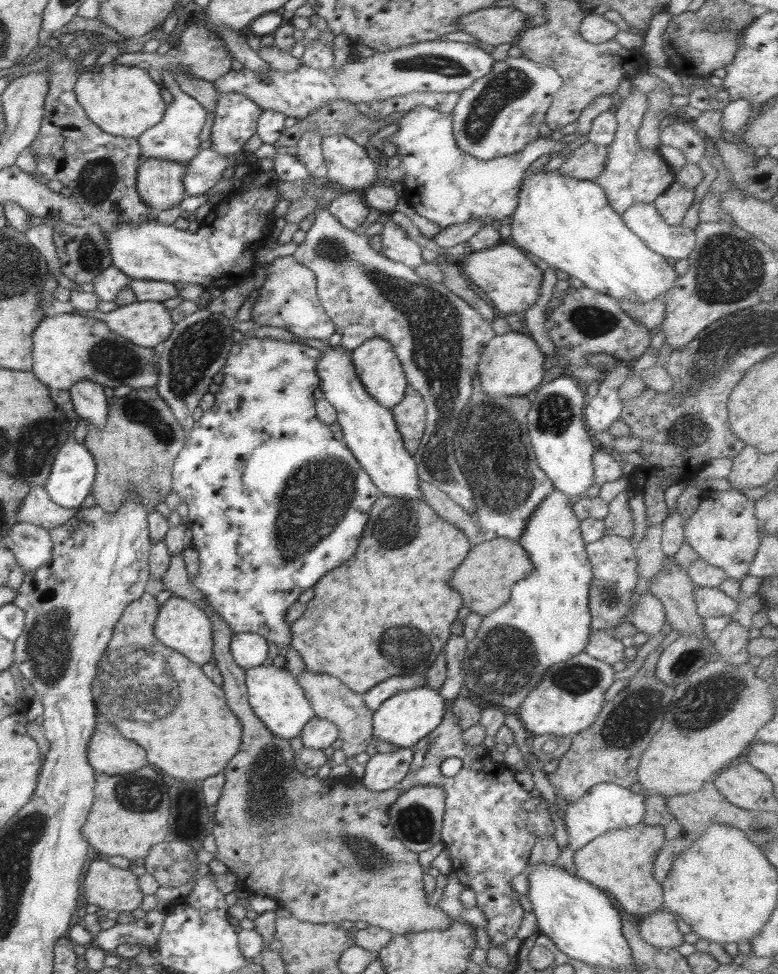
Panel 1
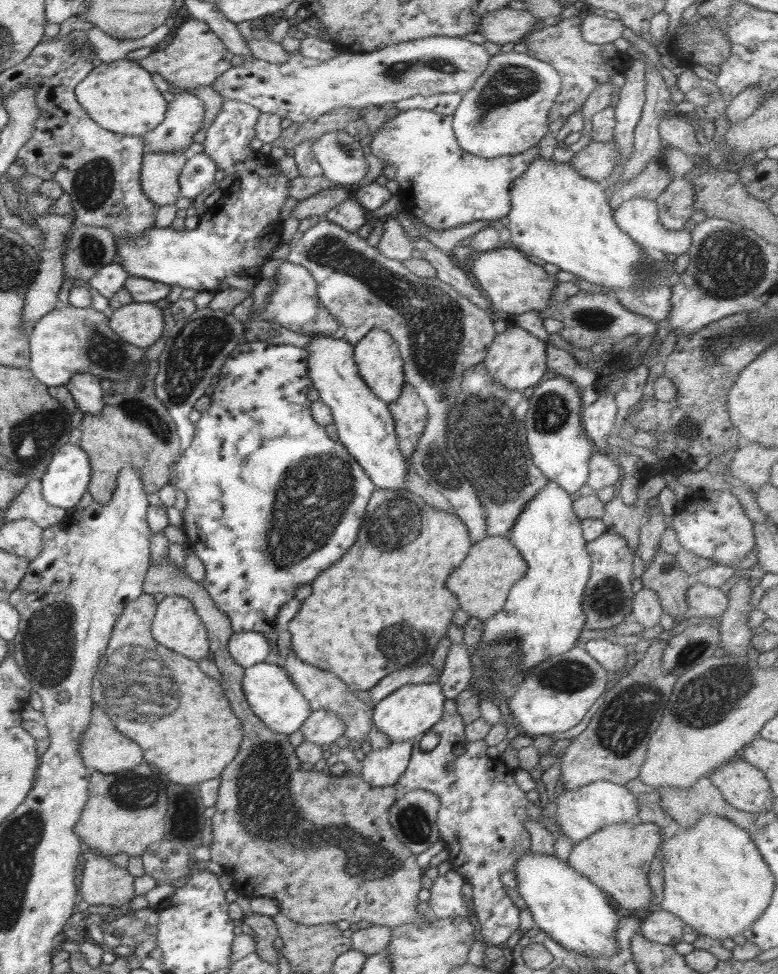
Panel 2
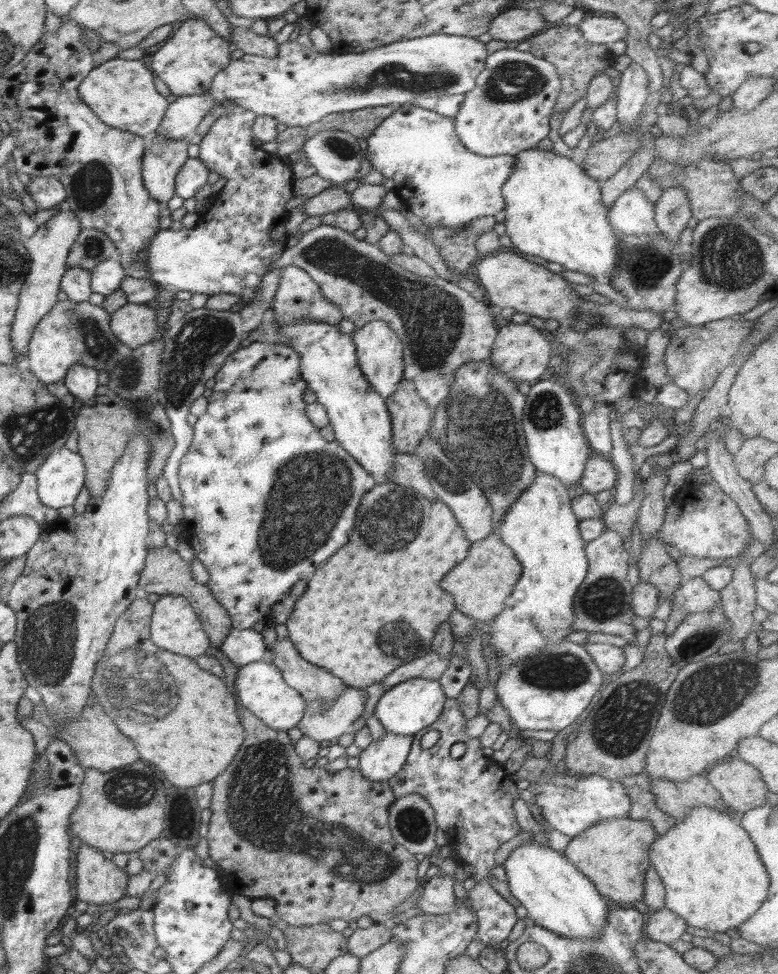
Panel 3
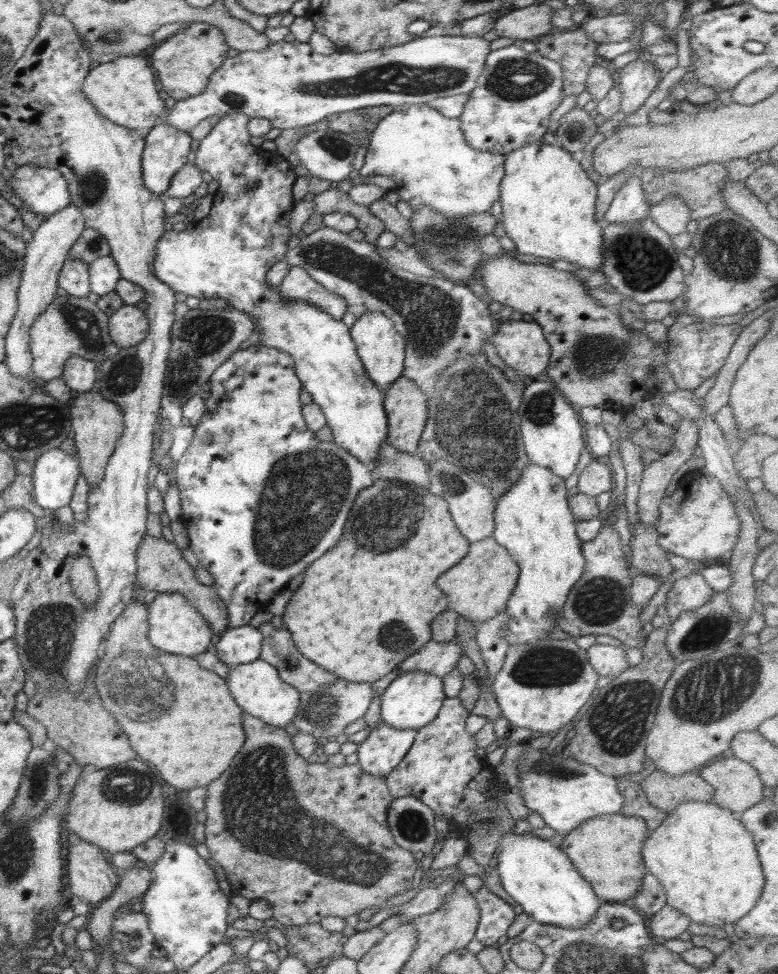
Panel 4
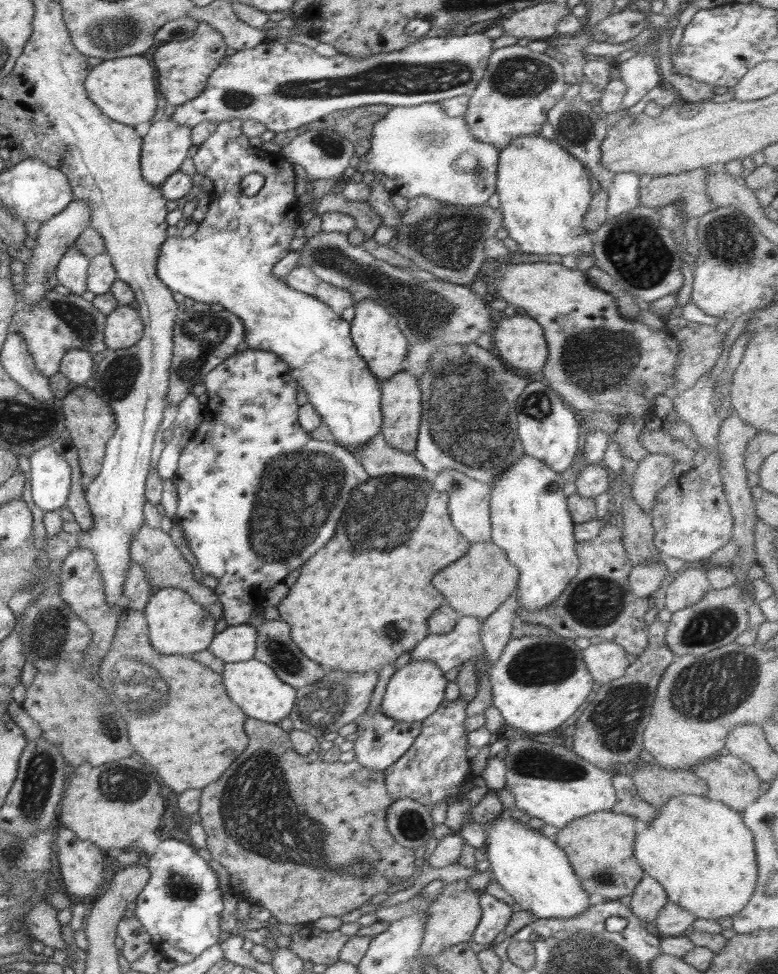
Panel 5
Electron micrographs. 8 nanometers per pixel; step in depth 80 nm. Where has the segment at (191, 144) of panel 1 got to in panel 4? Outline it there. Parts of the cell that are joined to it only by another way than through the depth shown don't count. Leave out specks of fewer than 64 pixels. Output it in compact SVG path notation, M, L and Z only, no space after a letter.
M420 36L413 39L410 42L406 42L400 46L392 46L384 48L381 50L370 50L362 53L338 53L337 51L330 56L322 56L322 54L314 52L310 44L302 44L300 42L274 42L270 44L268 50L262 50L260 52L250 51L247 54L239 52L234 58L226 58L224 64L212 74L210 82L204 89L203 93L197 94L196 96L186 98L184 100L176 101L176 104L172 109L168 110L167 123L174 128L174 130L180 130L180 132L191 133L192 128L202 122L205 118L219 117L220 119L229 114L247 114L251 118L267 118L270 121L272 129L278 128L281 130L287 129L298 129L304 126L311 125L322 121L324 117L329 114L347 113L356 109L366 109L372 106L398 106L398 104L408 104L408 105L426 105L429 100L434 100L435 98L440 98L443 96L454 96L457 94L467 94L469 95L474 87L477 86L477 79L480 77L482 71L484 71L484 66L486 63L486 58L491 52L489 42L484 40L482 37L476 36L430 36L424 37Z

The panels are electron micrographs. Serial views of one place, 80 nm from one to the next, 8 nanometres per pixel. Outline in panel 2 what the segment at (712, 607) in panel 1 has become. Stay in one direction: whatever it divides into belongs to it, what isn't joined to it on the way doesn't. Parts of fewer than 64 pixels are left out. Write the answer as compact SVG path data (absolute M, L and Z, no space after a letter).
M693 581L686 591L688 612L682 614L682 619L691 617L715 617L720 618L727 610L728 597L719 588Z

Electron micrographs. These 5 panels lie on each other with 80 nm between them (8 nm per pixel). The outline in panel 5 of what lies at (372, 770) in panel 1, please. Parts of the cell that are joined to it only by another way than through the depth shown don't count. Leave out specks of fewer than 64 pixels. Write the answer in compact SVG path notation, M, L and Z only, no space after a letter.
M382 711L373 714L364 713L356 722L358 738L353 741L355 761L368 770L385 771L390 765L400 760L421 731L421 723L398 722Z

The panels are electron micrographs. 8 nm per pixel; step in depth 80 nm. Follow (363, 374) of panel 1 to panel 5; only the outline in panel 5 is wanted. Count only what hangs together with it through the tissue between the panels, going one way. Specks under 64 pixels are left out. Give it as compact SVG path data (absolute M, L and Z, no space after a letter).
M362 299L354 304L354 318L351 322L351 339L358 354L367 362L368 368L379 382L400 372L402 360L407 355L407 338L397 325L397 318L388 312L379 302Z

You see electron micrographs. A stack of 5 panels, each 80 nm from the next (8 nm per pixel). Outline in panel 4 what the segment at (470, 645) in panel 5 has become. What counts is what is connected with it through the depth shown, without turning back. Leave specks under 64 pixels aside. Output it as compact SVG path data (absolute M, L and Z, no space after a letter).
M456 638L445 643L430 639L417 653L401 662L398 675L421 670L434 673L438 678L442 678L457 665L463 654L465 654L464 647L459 644Z

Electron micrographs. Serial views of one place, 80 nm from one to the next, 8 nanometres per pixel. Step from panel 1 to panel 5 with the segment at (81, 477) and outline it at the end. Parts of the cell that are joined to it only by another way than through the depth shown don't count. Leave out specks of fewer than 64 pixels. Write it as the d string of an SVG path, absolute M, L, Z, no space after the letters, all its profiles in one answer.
M51 446L29 456L32 500L44 512L62 510L72 486L70 465Z

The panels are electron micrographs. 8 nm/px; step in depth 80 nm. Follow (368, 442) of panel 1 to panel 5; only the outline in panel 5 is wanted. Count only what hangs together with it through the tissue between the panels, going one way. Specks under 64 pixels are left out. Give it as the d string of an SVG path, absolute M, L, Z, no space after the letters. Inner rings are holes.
M239 118L217 124L216 131L194 154L193 161L198 173L214 183L205 218L199 222L197 231L188 238L168 238L160 247L157 260L157 276L172 292L180 292L195 302L221 307L235 314L245 328L245 342L249 348L277 354L284 361L297 385L306 391L310 403L327 424L341 446L361 449L370 439L381 432L380 382L373 376L367 362L358 354L351 339L351 323L338 316L319 298L286 286L272 274L273 266L290 250L294 232L300 225L301 199L296 196L296 173L293 164L282 153L274 153L250 146L242 133ZM247 174L264 176L265 183L256 195L242 193L240 182Z

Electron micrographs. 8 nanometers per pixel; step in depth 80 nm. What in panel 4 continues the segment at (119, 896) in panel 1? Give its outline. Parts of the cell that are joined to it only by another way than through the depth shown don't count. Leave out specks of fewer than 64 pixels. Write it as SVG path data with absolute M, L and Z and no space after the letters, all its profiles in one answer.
M72 831L68 834L68 841L64 843L68 848L68 855L65 858L66 870L68 870L68 886L70 886L70 892L74 897L96 905L115 893L120 882L120 871L111 864L107 853L95 844L81 839Z

